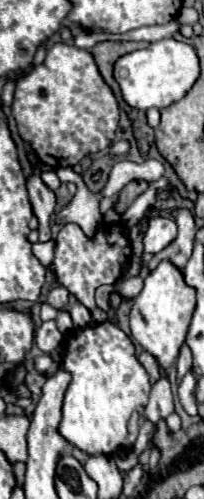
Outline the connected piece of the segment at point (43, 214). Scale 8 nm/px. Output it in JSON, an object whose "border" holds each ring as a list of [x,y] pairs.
{"border":[[[33,164],[31,168],[35,170],[35,174],[31,174],[27,178],[29,200],[33,206],[33,214],[39,220],[39,242],[47,242],[47,240],[51,240],[51,216],[53,216],[53,208],[55,208],[55,194],[53,194],[53,190],[49,190],[43,184],[41,176],[37,174],[41,164]]]}

